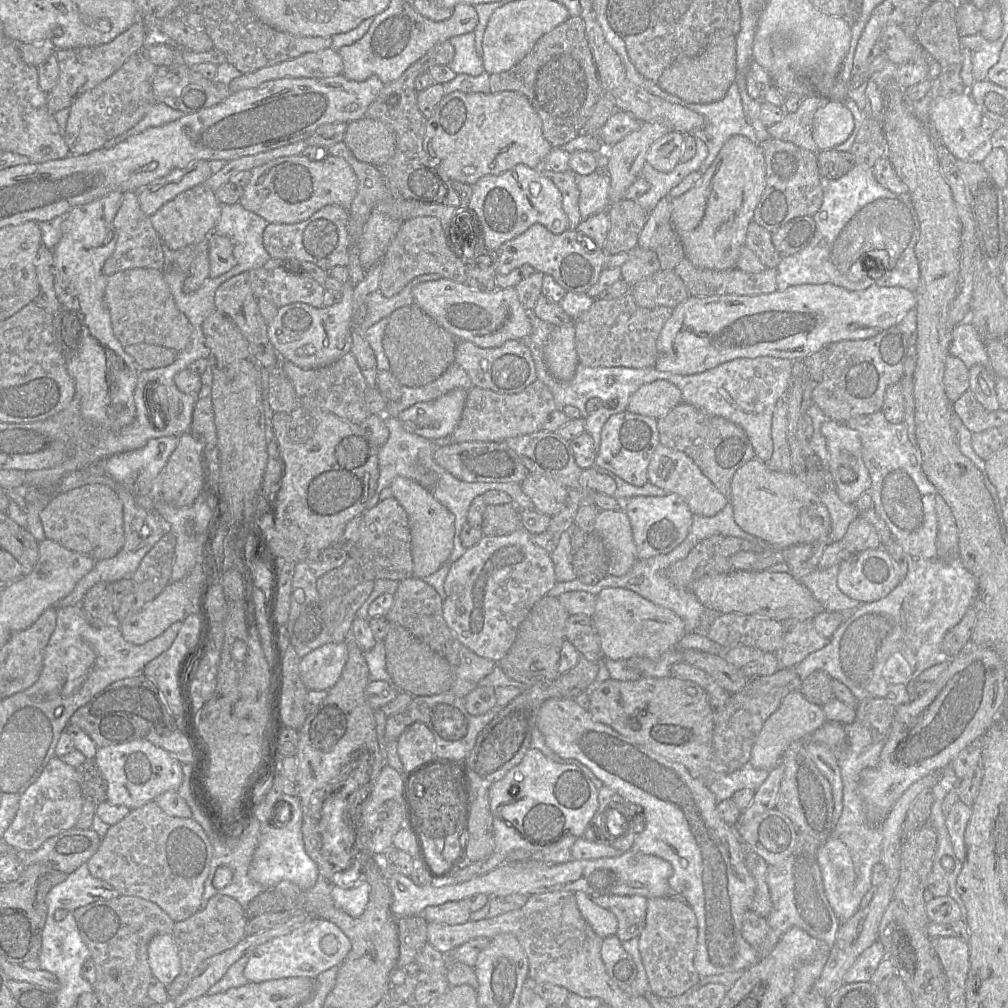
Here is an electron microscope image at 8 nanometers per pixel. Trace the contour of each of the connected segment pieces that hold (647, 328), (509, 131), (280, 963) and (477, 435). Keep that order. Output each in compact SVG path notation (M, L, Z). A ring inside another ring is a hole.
M631 293L620 298L603 300L595 299L591 307L574 320L575 345L579 363L588 367L628 367L628 368L653 368L658 352L657 339L665 323L671 317L673 309L665 306L653 309L638 306Z
M513 91L444 95L426 121L423 148L428 161L451 181L474 185L486 175L500 175L518 164L540 168L553 149L543 136L542 120L528 98Z
M311 916L298 924L289 934L265 942L250 952L243 974L253 983L285 977L315 979L320 973L332 967L339 967L350 950L349 938L336 924Z
M538 379L523 391L513 394L499 393L490 389L474 386L468 391L461 419L452 434L453 441L505 442L505 440L509 438L531 434L543 430L542 427L545 420L549 414L556 409L557 406L552 393L547 386Z

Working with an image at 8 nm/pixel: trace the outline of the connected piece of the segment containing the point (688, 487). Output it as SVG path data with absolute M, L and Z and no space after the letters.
M662 444L657 446L649 463L648 482L666 489L670 493L678 494L688 505L693 515L715 516L728 503L726 497L702 473L689 456Z

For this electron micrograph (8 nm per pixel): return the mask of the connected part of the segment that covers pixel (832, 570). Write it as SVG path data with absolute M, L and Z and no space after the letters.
M839 565L815 569L799 582L806 586L825 611L844 612L857 609L861 604L844 593L837 586Z

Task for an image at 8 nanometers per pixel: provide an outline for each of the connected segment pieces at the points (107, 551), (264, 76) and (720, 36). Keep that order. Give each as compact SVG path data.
M86 484L54 495L40 512L40 520L47 539L94 560L115 556L125 543L123 504L106 485Z
M331 47L242 74L233 79L228 88L231 93L253 88L263 82L281 78L326 78L342 74L344 68L340 54Z
M716 32L698 56L681 58L666 68L661 74L658 84L664 91L686 102L706 105L721 101L726 96L729 87L735 82L736 74L735 36Z

